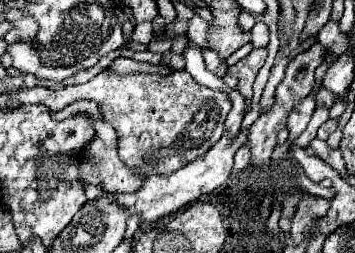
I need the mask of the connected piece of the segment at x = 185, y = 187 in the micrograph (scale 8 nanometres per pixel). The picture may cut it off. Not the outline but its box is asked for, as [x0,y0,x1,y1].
[115,129,249,223]

